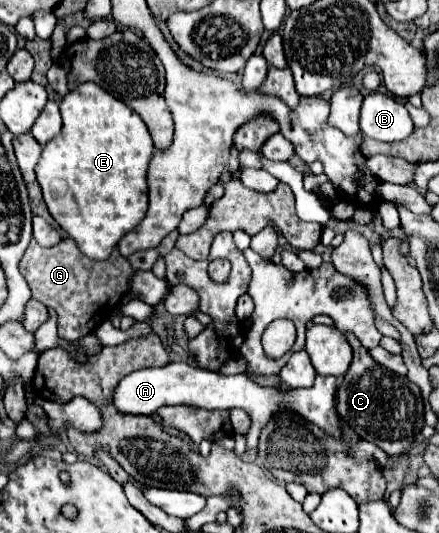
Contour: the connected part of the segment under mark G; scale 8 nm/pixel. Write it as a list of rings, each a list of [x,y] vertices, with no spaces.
[[[65,238],[51,248],[43,248],[31,240],[21,258],[19,270],[31,288],[31,298],[55,310],[59,336],[65,340],[79,340],[81,336],[95,332],[97,326],[101,326],[121,304],[135,274],[129,260],[123,258],[117,248],[107,260],[91,260],[79,252],[71,238]]]

